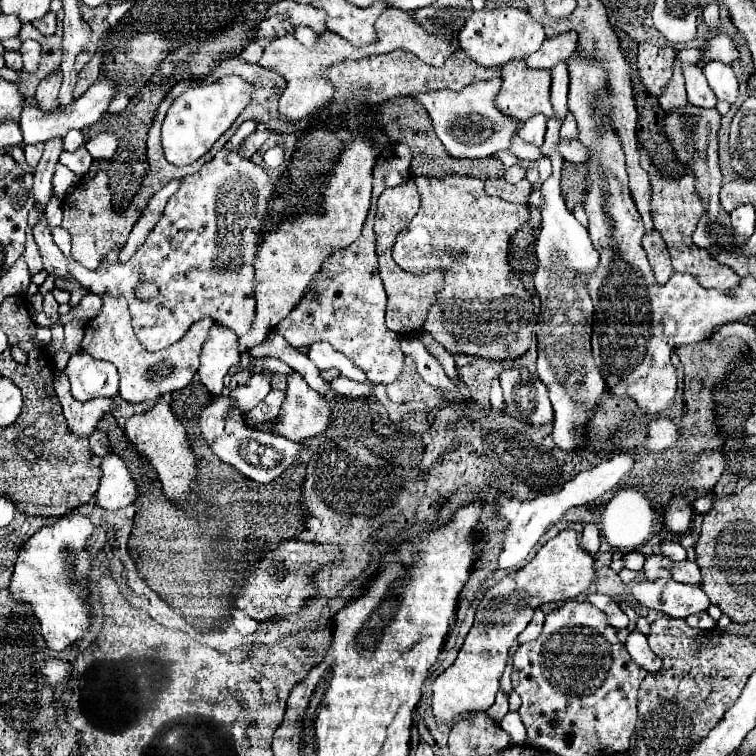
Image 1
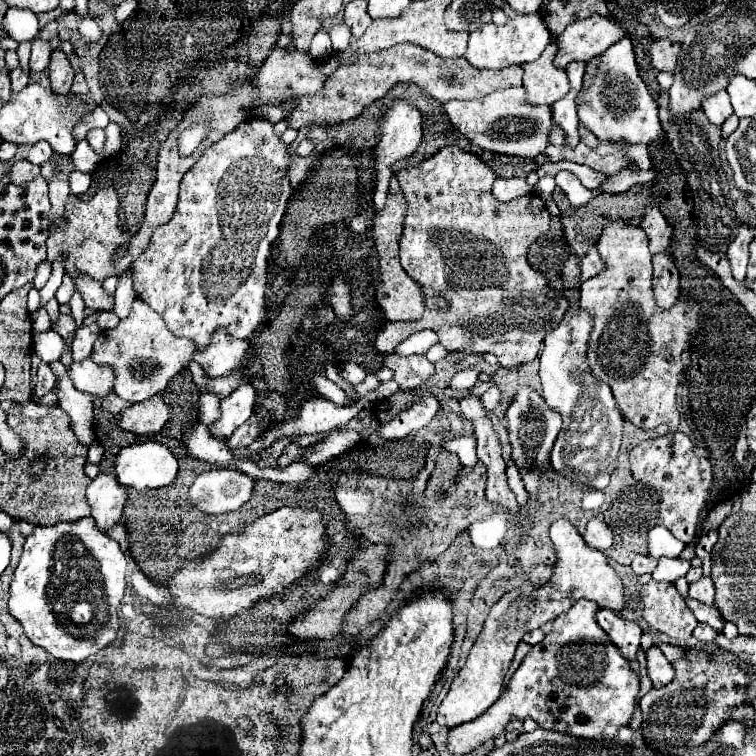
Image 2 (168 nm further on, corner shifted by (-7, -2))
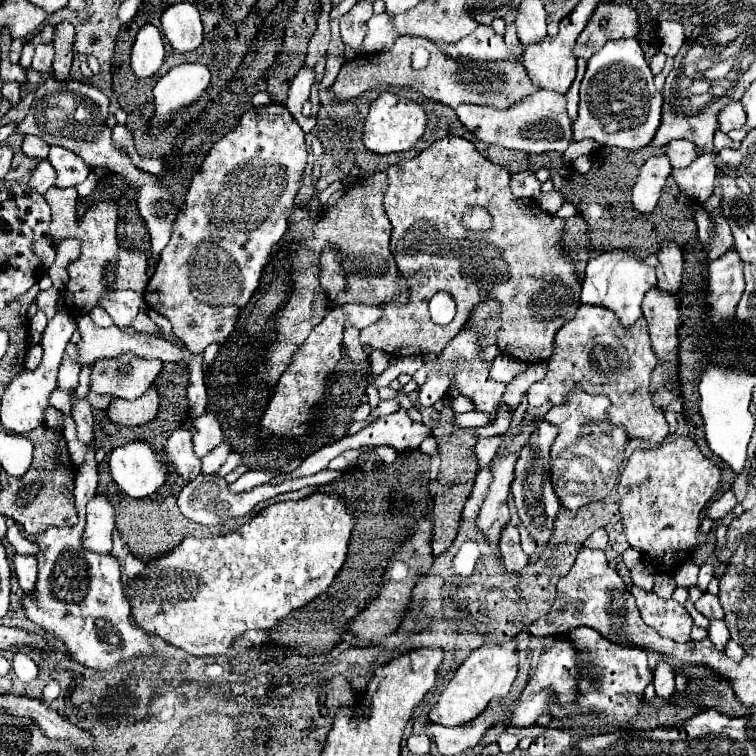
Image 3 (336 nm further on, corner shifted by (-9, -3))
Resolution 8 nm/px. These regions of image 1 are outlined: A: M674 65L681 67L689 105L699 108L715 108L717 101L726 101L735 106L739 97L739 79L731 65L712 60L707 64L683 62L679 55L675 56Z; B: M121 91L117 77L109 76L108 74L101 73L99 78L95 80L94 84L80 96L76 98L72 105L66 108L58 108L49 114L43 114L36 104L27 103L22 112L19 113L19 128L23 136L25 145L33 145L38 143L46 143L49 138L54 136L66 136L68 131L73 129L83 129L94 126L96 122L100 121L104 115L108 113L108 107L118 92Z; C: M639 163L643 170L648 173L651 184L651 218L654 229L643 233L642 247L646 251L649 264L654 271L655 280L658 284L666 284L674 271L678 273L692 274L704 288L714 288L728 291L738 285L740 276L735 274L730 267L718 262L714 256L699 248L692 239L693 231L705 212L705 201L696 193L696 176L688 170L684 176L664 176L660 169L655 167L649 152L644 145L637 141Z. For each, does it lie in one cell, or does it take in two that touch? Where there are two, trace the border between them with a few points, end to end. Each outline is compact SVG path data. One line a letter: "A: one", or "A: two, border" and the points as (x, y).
A: two, border (700, 64), (699, 66), (706, 82), (718, 99)
B: one
C: two, border (654, 229), (663, 239), (668, 250), (671, 266), (675, 270)

